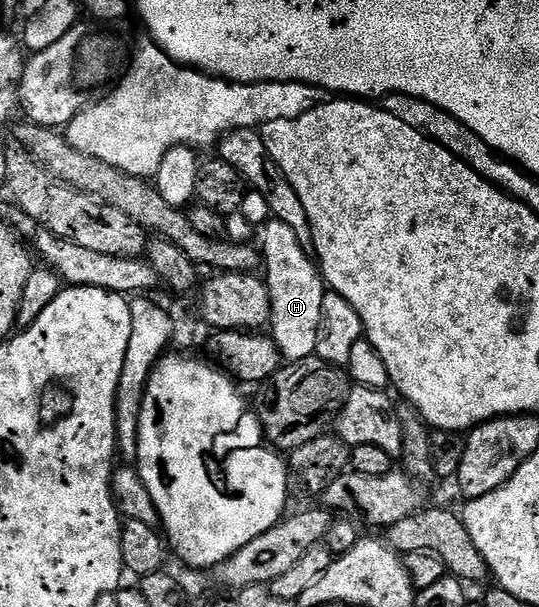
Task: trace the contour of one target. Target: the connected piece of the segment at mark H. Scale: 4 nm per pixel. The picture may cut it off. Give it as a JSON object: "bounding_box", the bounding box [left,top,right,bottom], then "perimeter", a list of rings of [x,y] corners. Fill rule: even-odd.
{"bounding_box":[262,220,326,363],"perimeter":[[[272,220],[263,230],[262,262],[266,270],[268,266],[266,281],[272,305],[270,337],[278,344],[285,363],[311,358],[318,344],[318,320],[322,320],[322,300],[326,293],[320,267],[313,255],[298,244],[298,236],[294,236],[294,228],[290,228],[290,224]]]}

